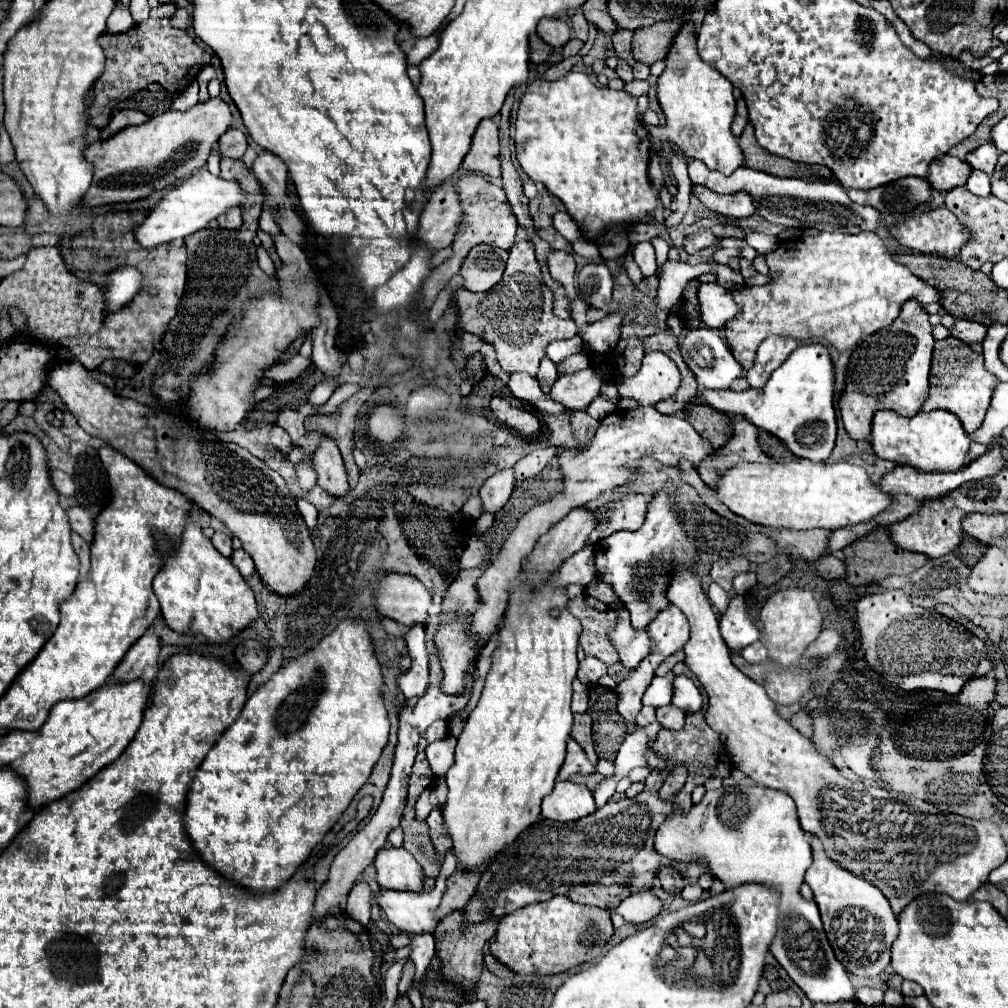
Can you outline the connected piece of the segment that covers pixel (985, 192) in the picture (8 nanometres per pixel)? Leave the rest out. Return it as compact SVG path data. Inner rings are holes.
M971 170L969 180L967 180L967 188L969 188L969 192L973 192L975 196L989 196L989 194L991 194L989 176L987 176L985 172Z

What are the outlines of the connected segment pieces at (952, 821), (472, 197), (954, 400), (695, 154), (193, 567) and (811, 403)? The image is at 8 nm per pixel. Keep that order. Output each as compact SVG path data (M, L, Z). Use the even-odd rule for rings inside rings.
M679 572L679 576L671 580L671 588L667 588L667 600L673 606L679 606L679 610L689 620L691 638L685 644L685 664L693 670L693 674L707 692L709 702L705 722L715 732L725 734L725 748L733 764L757 784L787 792L797 804L801 828L809 834L815 834L823 842L827 858L835 860L841 868L863 876L871 884L877 884L877 888L889 900L897 918L899 912L903 912L903 908L911 900L915 900L915 896L927 892L947 894L953 900L971 898L971 894L987 882L989 872L999 868L1007 860L1007 846L1001 838L997 824L989 820L971 820L959 814L941 814L933 804L927 804L911 794L899 794L887 788L865 786L861 782L851 782L843 778L837 768L815 750L809 738L805 738L799 730L795 730L775 712L775 702L769 700L765 688L733 666L729 648L719 634L717 614L713 612L713 606L701 588L701 578L697 576L697 572Z
M467 172L465 176L455 180L455 188L459 188L459 200L463 204L463 224L459 224L459 232L455 232L455 240L451 244L453 254L437 268L431 270L431 276L427 276L427 280L423 282L423 310L427 312L431 308L431 304L435 302L437 294L449 284L449 280L459 272L463 258L467 256L467 252L481 244L495 244L497 248L509 250L515 244L515 230L517 230L517 220L511 212L511 204L505 196L505 190L491 184L489 180L485 180L485 176L477 174L477 172Z
M953 336L945 340L937 340L933 348L933 362L931 362L931 374L929 374L931 388L921 410L923 412L931 412L937 408L947 410L955 414L961 420L965 432L971 434L983 424L985 412L989 408L993 390L997 384L999 384L999 378L985 370L983 354L973 352L965 342L955 340Z
M693 20L679 28L665 62L667 66L657 80L657 100L665 114L665 126L652 129L652 125L645 124L649 138L675 142L685 156L701 160L707 168L725 176L733 174L743 166L743 154L737 138L731 134L731 122L735 116L733 86L717 68L705 64L697 54L697 28Z
M189 520L181 544L177 548L179 550L175 550L169 556L163 570L153 580L153 592L159 598L161 616L171 630L179 634L203 634L207 644L225 644L229 638L237 636L241 630L245 630L259 618L259 610L251 586L245 582L241 572L231 564L231 560L215 550L211 540L203 536L201 528L193 520Z
M803 344L771 374L765 388L745 392L711 392L703 388L695 400L719 408L719 412L743 414L757 428L777 436L797 458L825 462L835 446L835 408L833 408L833 364L823 344Z

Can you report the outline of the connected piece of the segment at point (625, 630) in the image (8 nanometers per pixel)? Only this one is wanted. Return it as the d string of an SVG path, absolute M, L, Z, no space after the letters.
M613 606L613 610L617 612L617 622L615 622L615 628L609 630L609 638L615 646L615 650L619 652L623 668L633 670L649 654L651 640L649 640L647 632L637 632L635 628L631 628L627 608Z

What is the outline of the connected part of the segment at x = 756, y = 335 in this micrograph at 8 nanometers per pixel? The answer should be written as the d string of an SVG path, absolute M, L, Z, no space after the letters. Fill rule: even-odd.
M821 232L817 236L803 236L801 240L783 242L775 252L765 256L765 264L769 266L771 282L767 286L739 288L733 290L733 298L739 304L739 316L725 324L725 338L731 346L731 352L739 364L749 370L755 362L755 352L759 344L775 334L775 336L791 336L801 342L809 342L811 338L827 340L837 350L851 350L863 336L875 334L879 328L893 324L899 316L901 306L907 300L919 298L921 304L939 302L939 292L913 276L903 264L897 264L891 258L891 252L885 248L881 238L873 232L859 234L831 234Z

